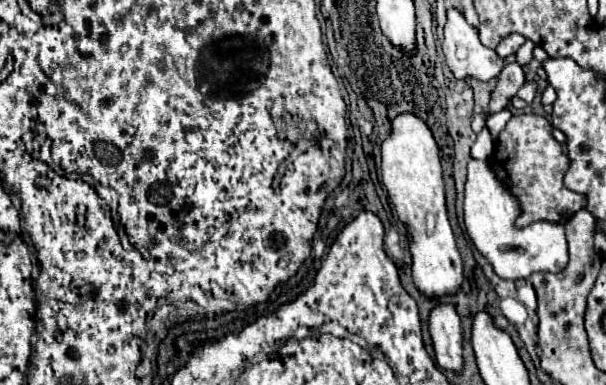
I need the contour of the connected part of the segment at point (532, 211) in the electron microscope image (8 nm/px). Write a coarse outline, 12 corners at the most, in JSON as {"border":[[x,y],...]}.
{"border":[[513,116],[489,162],[519,202],[517,228],[587,206],[545,116]]}

